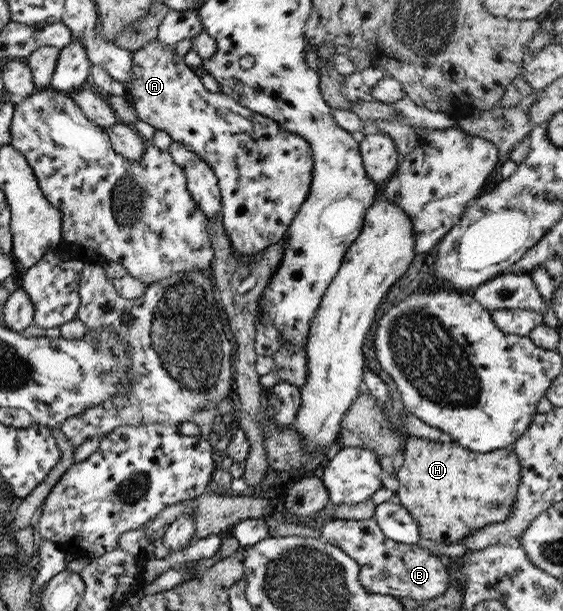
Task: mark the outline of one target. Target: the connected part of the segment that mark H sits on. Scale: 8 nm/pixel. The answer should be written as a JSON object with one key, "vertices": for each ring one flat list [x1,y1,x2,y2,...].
{"vertices":[[408,436,403,447,404,463,396,471,397,503,402,504,419,525,422,539,454,544,481,527,500,524,511,512,520,487,521,465,512,448,475,452,451,441,440,443,423,437]]}

